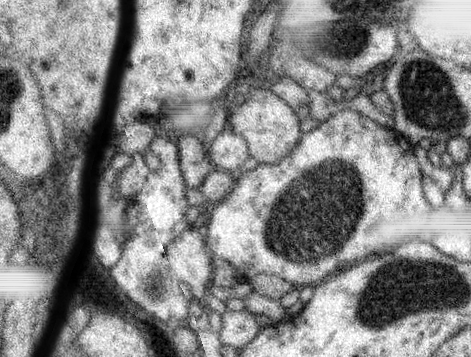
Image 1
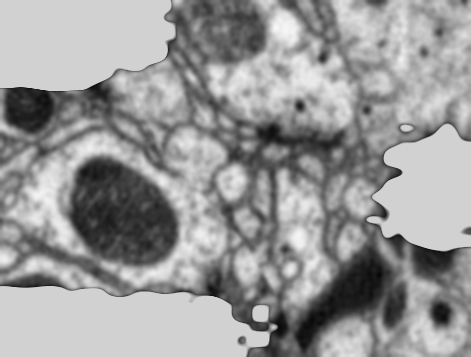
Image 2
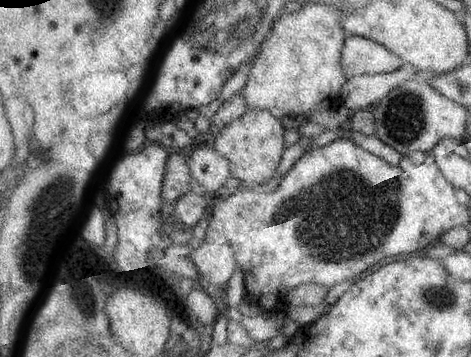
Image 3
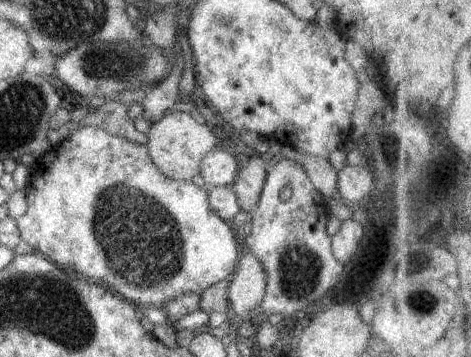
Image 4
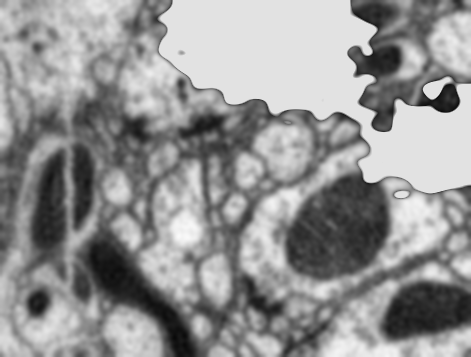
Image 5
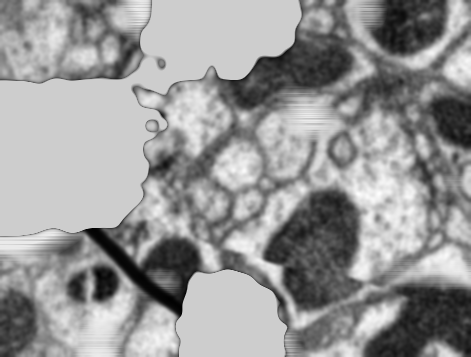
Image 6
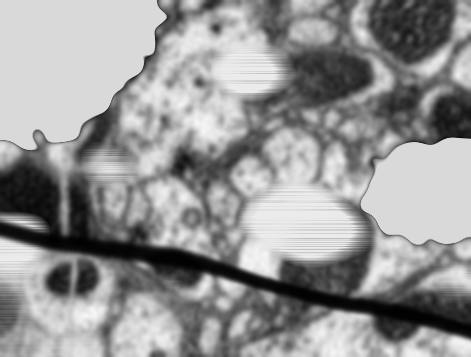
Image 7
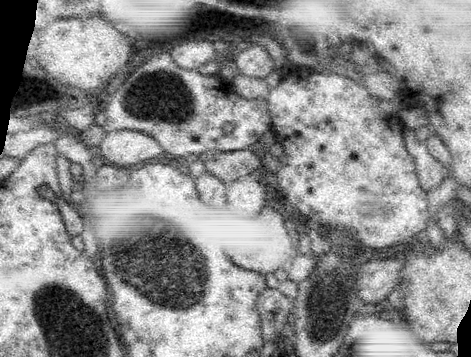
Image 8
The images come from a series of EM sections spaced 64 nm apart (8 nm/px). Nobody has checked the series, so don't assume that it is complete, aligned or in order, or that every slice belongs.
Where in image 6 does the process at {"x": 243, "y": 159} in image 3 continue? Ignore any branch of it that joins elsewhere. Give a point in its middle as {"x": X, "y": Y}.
{"x": 290, "y": 140}

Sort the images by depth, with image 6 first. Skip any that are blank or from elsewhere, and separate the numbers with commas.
6, 7, 8, 4, 1, 5, 2, 3

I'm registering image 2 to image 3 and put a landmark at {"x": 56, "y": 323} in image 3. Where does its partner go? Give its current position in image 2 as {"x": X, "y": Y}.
{"x": 417, "y": 351}

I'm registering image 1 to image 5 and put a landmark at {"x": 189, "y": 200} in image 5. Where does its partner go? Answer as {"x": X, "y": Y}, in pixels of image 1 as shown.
{"x": 159, "y": 178}

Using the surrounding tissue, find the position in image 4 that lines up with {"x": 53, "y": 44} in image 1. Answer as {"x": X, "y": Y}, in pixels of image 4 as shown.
{"x": 443, "y": 24}

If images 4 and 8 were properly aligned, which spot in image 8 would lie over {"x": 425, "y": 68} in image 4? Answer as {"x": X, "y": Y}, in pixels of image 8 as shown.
{"x": 380, "y": 12}

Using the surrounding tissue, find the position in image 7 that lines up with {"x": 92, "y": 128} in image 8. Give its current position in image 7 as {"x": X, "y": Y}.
{"x": 216, "y": 313}

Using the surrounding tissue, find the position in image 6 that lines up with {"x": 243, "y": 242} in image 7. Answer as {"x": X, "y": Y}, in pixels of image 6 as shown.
{"x": 224, "y": 238}

